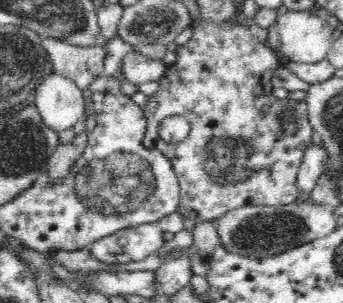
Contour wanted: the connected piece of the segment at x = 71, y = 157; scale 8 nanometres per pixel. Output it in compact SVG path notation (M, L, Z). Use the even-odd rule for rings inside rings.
M87 131L76 134L71 142L59 144L48 160L48 177L49 180L61 180L70 168L81 158L84 148L88 141Z

